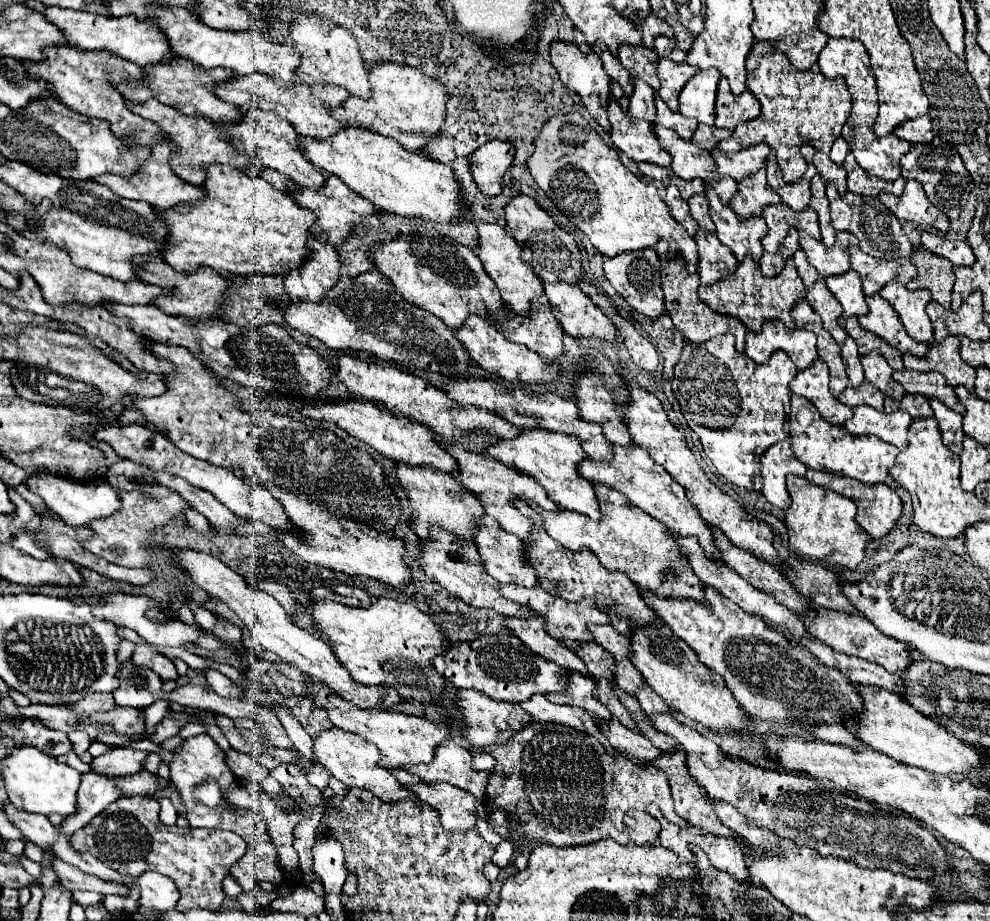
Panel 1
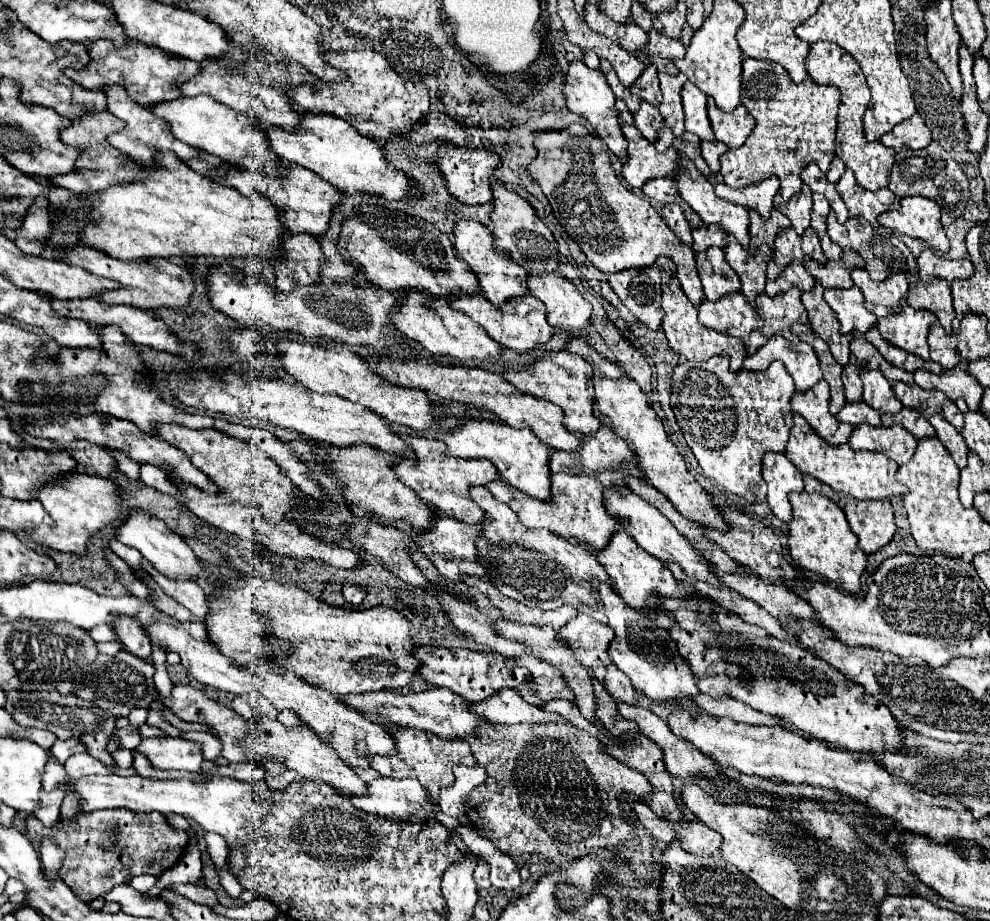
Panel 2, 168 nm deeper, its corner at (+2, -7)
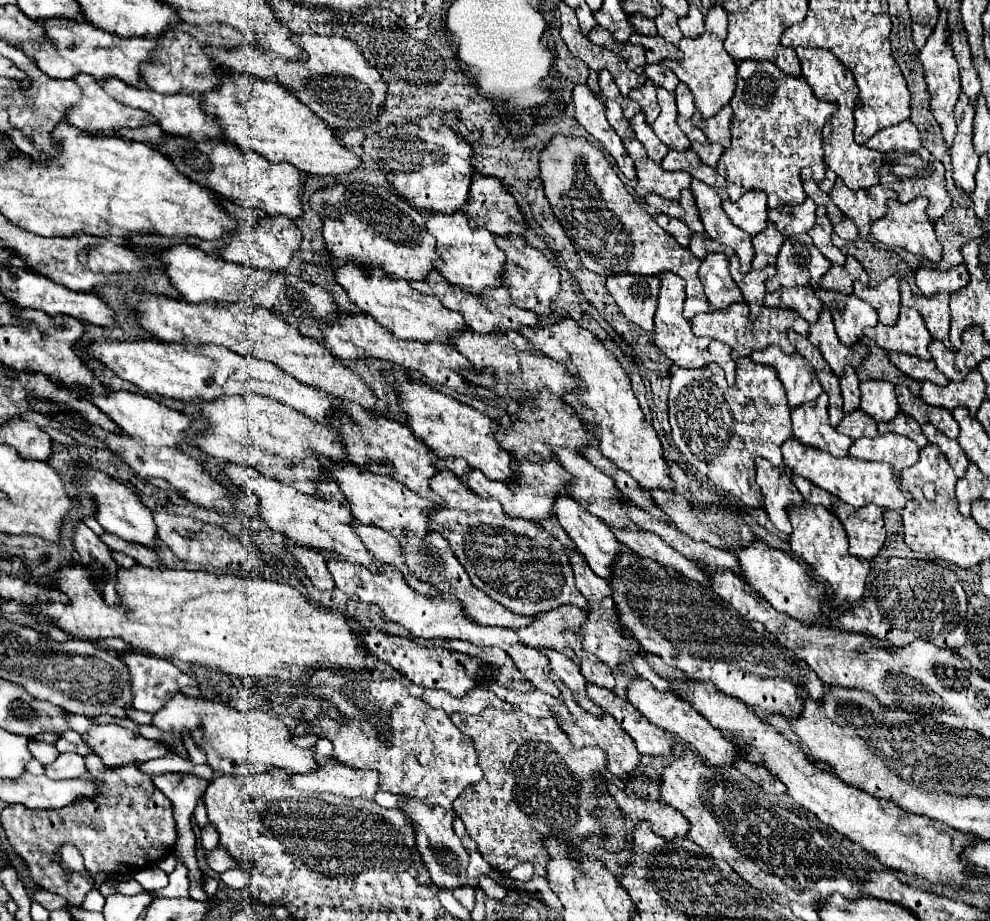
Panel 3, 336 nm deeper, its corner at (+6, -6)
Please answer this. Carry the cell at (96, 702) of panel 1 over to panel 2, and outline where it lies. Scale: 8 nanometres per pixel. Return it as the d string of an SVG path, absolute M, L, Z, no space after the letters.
M9 691L7 693L7 705L5 711L9 711L13 715L13 719L23 725L23 727L39 727L39 729L47 729L53 731L59 739L77 739L81 743L85 743L87 753L91 753L93 757L97 757L99 761L107 763L109 769L113 769L113 773L117 775L129 777L137 774L133 767L121 769L115 767L111 755L105 751L107 745L107 737L113 735L115 731L115 721L117 717L109 715L109 711L97 707L93 701L85 701L81 697L75 695L59 695L57 691L51 693L27 693L27 691Z

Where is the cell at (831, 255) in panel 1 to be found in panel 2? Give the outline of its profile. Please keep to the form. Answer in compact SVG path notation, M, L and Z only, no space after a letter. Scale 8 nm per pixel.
M843 249L843 255L839 261L827 261L827 263L813 263L813 259L805 259L805 269L813 275L815 281L819 281L825 289L841 287L847 289L853 285L851 281L851 269L863 267L863 259L853 249Z

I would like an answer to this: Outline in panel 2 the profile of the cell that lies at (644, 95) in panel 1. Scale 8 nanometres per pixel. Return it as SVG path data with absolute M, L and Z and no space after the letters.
M641 101L641 107L639 107L639 111L635 113L635 127L643 133L645 139L655 141L659 129L663 127L663 117L661 117L659 109L653 107L651 103Z

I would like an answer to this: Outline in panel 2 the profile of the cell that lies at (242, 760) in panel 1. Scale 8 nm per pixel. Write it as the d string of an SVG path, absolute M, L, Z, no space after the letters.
M187 733L185 739L191 739L191 741L199 743L201 749L203 749L205 759L215 761L221 755L221 741L211 733Z

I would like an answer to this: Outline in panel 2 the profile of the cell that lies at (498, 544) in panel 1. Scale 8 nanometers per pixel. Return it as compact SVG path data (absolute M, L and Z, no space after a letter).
M435 511L435 525L429 531L421 533L421 537L417 539L417 547L421 549L421 553L425 553L425 557L439 569L439 573L445 579L461 583L463 575L473 575L479 579L487 577L485 569L477 559L477 539L481 539L481 529L477 525L467 525L441 511Z

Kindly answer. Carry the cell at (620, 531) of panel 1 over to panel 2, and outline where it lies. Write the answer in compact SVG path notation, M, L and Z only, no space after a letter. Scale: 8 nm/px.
M551 473L553 499L549 503L533 499L533 497L517 491L515 487L509 487L509 483L505 483L505 481L491 481L491 483L487 483L487 489L493 493L493 497L507 503L519 515L519 521L527 529L547 529L565 539L575 539L577 543L587 545L589 549L595 549L595 551L603 551L609 545L611 535L615 531L621 531L625 525L625 523L621 523L621 519L613 519L613 515L609 515L609 511L605 511L603 485L597 483L597 479L593 479L589 475Z

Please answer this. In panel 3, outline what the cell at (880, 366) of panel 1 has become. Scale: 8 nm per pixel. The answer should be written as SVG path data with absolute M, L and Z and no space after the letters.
M877 380L861 382L861 410L875 422L891 422L899 412L895 386Z

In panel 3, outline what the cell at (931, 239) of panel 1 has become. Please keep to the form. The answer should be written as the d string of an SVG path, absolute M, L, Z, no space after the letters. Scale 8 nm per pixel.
M963 264L953 266L949 270L919 268L915 272L915 282L925 296L933 296L933 294L939 294L939 292L955 294L969 284L969 272Z

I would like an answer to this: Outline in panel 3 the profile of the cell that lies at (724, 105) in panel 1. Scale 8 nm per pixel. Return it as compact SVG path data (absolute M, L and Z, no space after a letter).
M723 106L715 116L711 118L701 118L699 112L693 114L693 124L699 126L699 130L703 130L703 134L707 136L707 142L711 144L721 144L723 148L729 148L731 146L731 106Z

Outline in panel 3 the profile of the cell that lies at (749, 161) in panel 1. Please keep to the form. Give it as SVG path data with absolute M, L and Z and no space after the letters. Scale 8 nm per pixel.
M751 190L737 202L725 200L723 210L733 220L733 224L745 230L749 236L761 234L767 226L767 202L761 190Z

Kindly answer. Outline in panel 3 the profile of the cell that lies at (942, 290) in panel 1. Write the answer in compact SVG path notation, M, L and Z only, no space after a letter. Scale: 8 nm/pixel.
M901 280L901 304L915 308L921 318L925 320L927 330L931 332L931 336L935 340L941 340L943 344L950 350L952 346L949 341L949 331L951 323L950 295L937 294L933 298L925 298L925 296L917 296L911 292L909 284L905 280Z

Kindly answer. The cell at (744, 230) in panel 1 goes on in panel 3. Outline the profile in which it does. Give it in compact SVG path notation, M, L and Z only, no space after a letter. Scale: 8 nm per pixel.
M735 256L729 258L729 274L735 280L735 284L739 286L745 302L751 308L751 318L757 318L757 314L761 312L763 304L765 304L765 282L769 278L773 278L775 274L775 266L767 266L763 270L751 270L749 274L739 274L739 260Z

